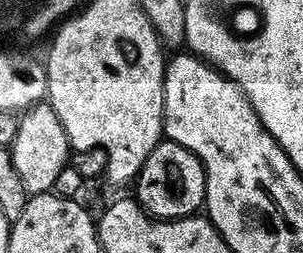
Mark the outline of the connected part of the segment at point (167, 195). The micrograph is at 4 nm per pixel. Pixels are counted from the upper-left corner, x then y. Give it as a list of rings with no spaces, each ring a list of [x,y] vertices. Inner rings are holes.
[[[161,139],[154,151],[146,155],[146,163],[142,163],[140,172],[134,178],[134,200],[148,216],[158,221],[176,221],[180,217],[190,217],[204,209],[207,178],[202,163],[190,150],[173,141]]]

